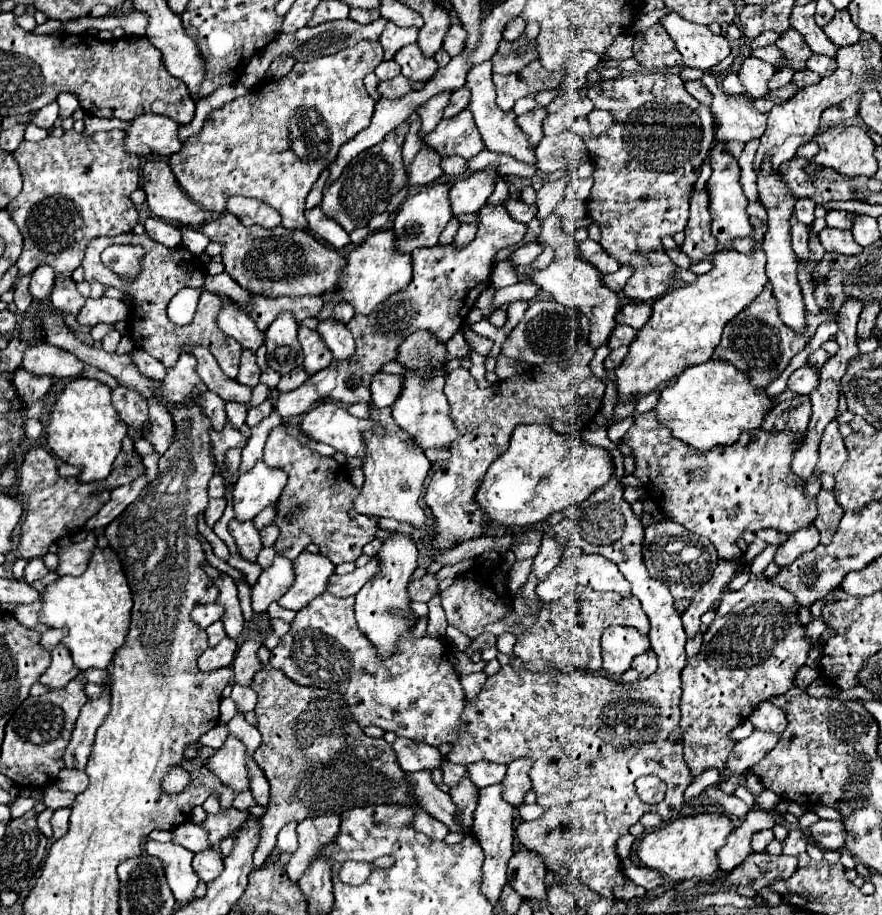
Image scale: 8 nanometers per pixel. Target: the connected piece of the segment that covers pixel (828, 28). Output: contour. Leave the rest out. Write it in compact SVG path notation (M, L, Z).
M846 8L836 12L836 16L824 26L824 32L840 48L858 42L860 34L862 34L862 32L858 32L858 28L854 28L854 22L850 20L850 12Z

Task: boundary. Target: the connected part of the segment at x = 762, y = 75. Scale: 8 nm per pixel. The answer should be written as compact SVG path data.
M748 56L738 72L738 78L742 86L746 88L746 94L756 100L768 94L768 82L774 76L774 66L768 62L762 62L754 56Z

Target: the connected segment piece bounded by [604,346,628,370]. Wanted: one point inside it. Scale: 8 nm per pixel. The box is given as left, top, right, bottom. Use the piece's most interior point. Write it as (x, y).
(616, 356)

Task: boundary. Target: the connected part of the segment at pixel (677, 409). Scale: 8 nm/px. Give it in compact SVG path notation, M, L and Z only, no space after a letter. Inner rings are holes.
M708 360L698 366L686 368L678 380L660 392L654 408L658 424L668 428L672 436L684 440L700 452L718 444L734 444L740 432L760 428L764 416L774 408L764 388L752 386L744 372L738 372L724 360Z

